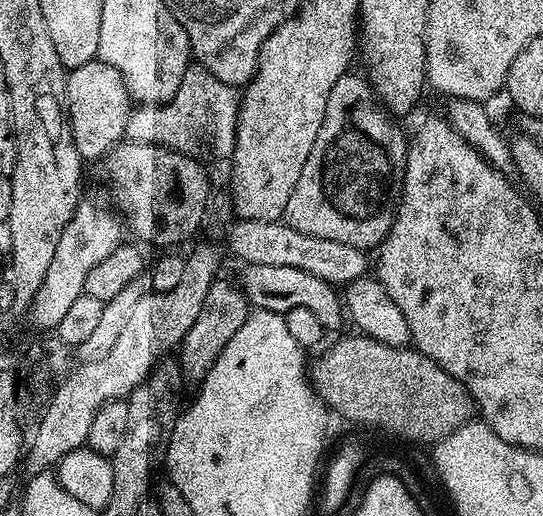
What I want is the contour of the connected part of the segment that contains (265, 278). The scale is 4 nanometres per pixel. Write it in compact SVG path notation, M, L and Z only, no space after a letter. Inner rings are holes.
M250 265L243 271L245 273L242 288L248 297L249 306L283 314L294 311L294 307L307 307L322 322L322 327L326 331L338 328L340 320L345 320L346 313L342 308L342 297L337 286L318 279L318 275L310 275L310 271L298 271L298 267L266 267L265 265Z

